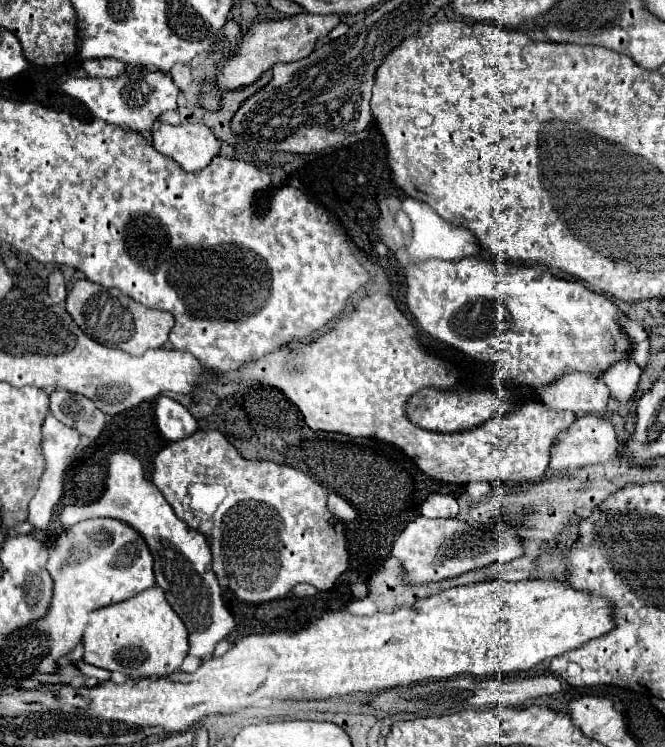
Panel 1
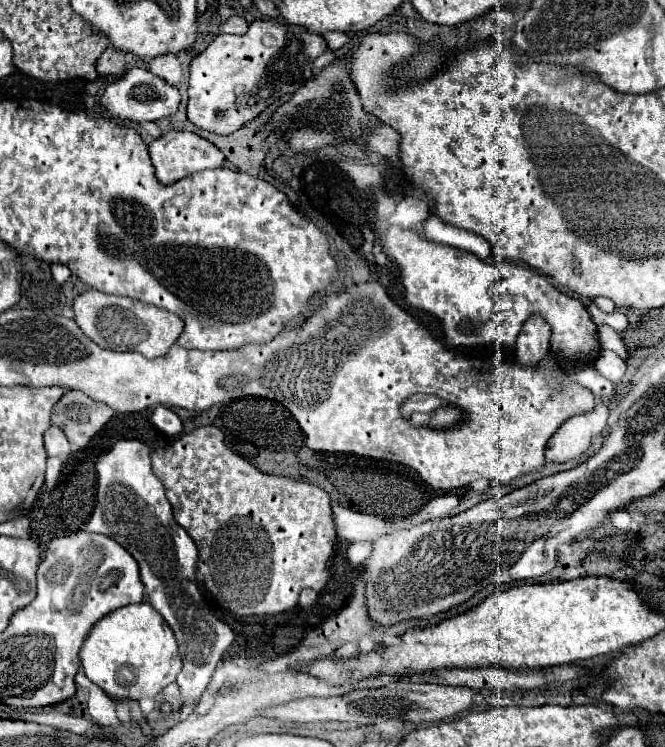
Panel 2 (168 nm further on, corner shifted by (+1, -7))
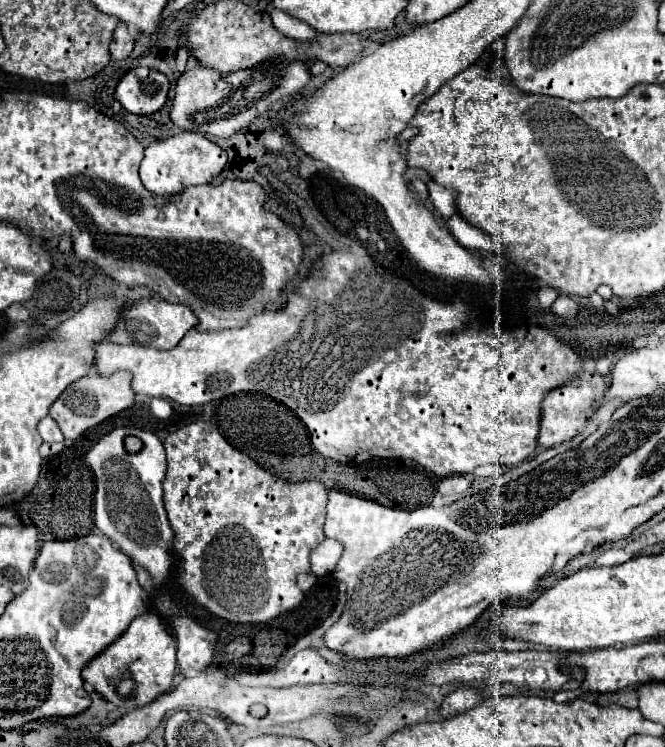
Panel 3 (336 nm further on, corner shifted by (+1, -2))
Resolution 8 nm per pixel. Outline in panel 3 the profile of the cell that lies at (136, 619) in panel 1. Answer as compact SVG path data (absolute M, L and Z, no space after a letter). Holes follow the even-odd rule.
M152 612L134 618L132 626L96 656L82 672L94 690L120 708L142 708L168 692L176 674L176 640L166 632L160 618Z

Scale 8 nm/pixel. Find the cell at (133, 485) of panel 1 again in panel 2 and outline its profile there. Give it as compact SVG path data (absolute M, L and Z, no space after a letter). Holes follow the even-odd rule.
M114 443L108 453L98 457L96 473L98 523L94 523L94 531L118 541L138 561L148 601L168 621L180 647L182 671L176 683L182 689L182 699L184 703L190 697L198 701L202 691L208 687L220 657L236 637L232 627L222 623L212 613L206 603L206 595L196 581L198 547L194 545L194 539L174 521L172 505L164 495L164 487L156 475L152 475L150 449L144 443Z

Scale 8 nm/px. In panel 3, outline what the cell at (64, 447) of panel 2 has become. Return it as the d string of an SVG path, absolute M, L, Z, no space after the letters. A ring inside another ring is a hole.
M46 416L46 418L42 418L38 422L38 432L44 438L44 442L62 442L64 440L64 436L62 436L56 420L52 420L50 416Z

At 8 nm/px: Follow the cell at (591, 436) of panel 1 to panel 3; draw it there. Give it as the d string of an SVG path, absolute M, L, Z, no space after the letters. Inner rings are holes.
M582 368L582 372L576 376L576 378L570 378L566 384L550 390L546 394L546 398L542 400L540 404L540 432L538 432L538 444L542 444L544 448L552 448L556 444L562 444L566 440L570 440L572 436L578 434L578 430L586 424L586 420L594 414L594 398L600 394L600 390L604 388L598 388L598 386L604 386L606 384L606 378L600 376L596 370L590 370L590 368Z

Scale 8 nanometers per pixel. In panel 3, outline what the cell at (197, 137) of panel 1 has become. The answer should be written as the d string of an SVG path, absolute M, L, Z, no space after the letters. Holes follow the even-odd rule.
M182 132L176 136L170 136L166 140L156 140L144 150L144 160L140 164L140 180L146 190L158 196L176 196L188 186L200 186L210 184L228 162L226 152L210 142L208 138L194 134L194 132Z

